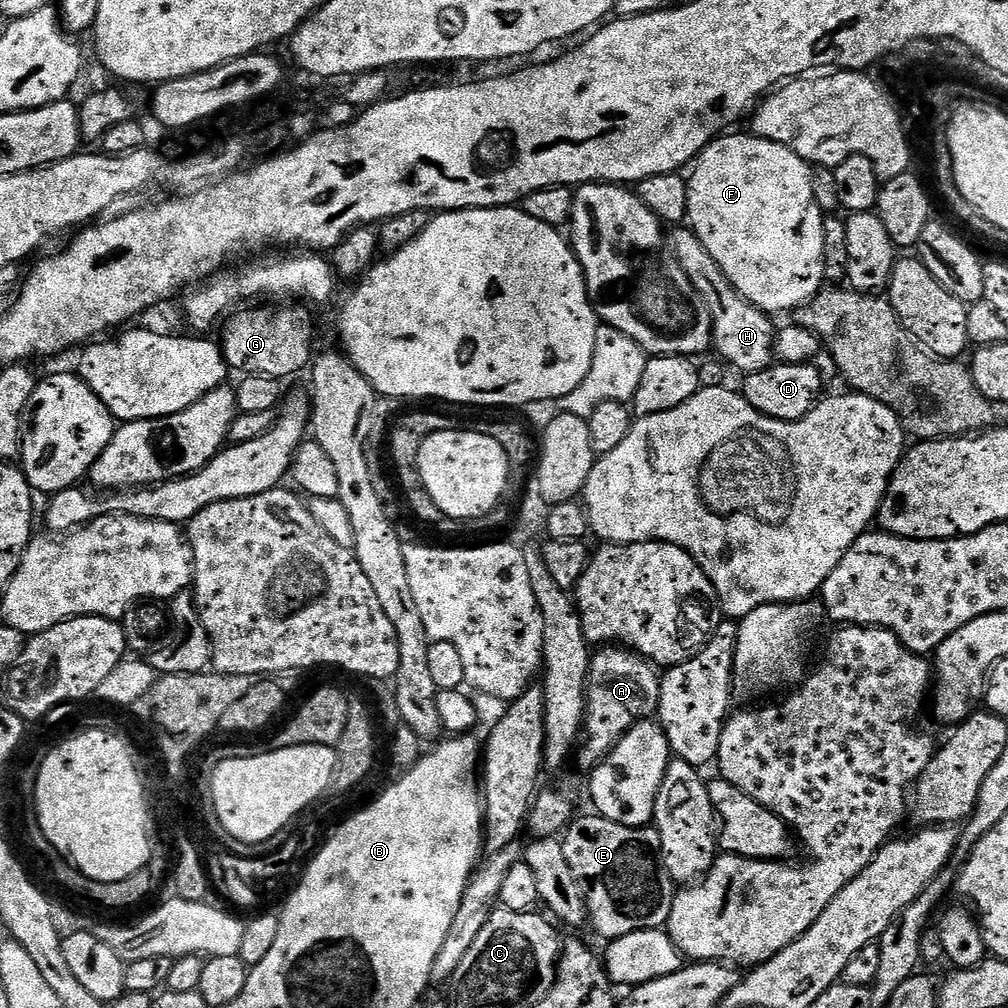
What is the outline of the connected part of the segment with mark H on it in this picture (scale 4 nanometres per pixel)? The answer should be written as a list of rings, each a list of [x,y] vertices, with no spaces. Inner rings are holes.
[[[676,226],[671,229],[670,251],[712,315],[712,342],[715,355],[724,363],[731,364],[740,374],[757,372],[769,367],[774,360],[773,317],[767,312],[761,312],[759,308],[753,308],[743,296],[736,293],[691,227]]]

